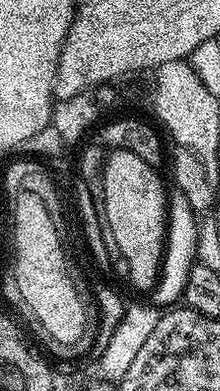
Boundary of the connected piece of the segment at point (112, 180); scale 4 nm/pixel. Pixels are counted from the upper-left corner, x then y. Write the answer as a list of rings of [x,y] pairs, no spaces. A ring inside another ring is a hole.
[[[118,150],[117,152],[109,151],[104,161],[104,197],[106,198],[106,218],[110,221],[110,227],[112,227],[114,239],[118,241],[120,260],[128,267],[128,274],[126,277],[127,283],[132,283],[138,291],[145,292],[145,294],[151,293],[160,280],[160,271],[164,260],[165,240],[168,236],[169,193],[166,191],[166,187],[164,188],[163,178],[156,172],[159,171],[157,171],[153,165],[142,162],[142,158],[138,158],[138,154],[132,154],[130,150]]]

